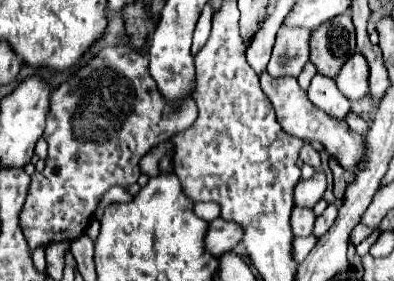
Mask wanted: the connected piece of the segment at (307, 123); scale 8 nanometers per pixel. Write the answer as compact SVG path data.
M263 71L259 75L259 81L261 81L261 89L263 93L269 97L275 113L277 113L277 121L279 125L283 127L283 131L295 135L295 137L301 137L301 139L309 139L309 141L321 141L325 151L329 155L333 155L341 167L345 167L347 171L353 171L359 169L359 157L363 157L363 135L355 133L349 129L349 125L345 121L339 121L327 113L323 113L321 109L317 109L309 97L307 97L307 91L303 91L297 83L295 77L271 77L267 71Z

